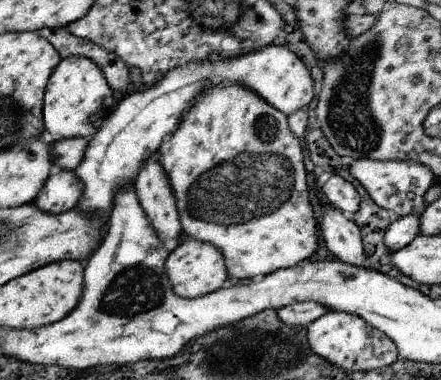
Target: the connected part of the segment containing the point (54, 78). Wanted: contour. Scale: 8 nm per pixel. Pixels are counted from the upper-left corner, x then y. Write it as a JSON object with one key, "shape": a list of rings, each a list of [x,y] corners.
{"shape":[[[60,58],[58,66],[48,78],[42,102],[42,124],[44,134],[52,140],[72,140],[86,138],[90,140],[98,128],[106,122],[106,118],[114,112],[114,96],[108,88],[106,76],[102,70],[88,58]]]}

